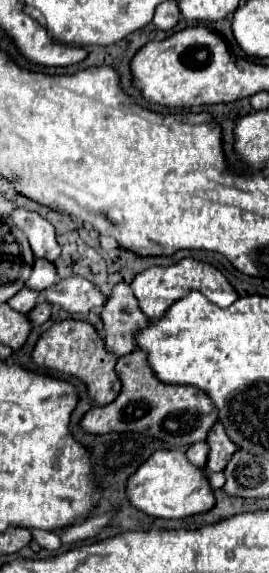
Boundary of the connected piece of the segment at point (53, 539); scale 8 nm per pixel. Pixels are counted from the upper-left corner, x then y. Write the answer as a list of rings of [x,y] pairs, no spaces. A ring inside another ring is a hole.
[[[32,530],[34,540],[46,548],[46,550],[58,550],[60,548],[60,538],[54,532],[46,532],[46,530]]]

